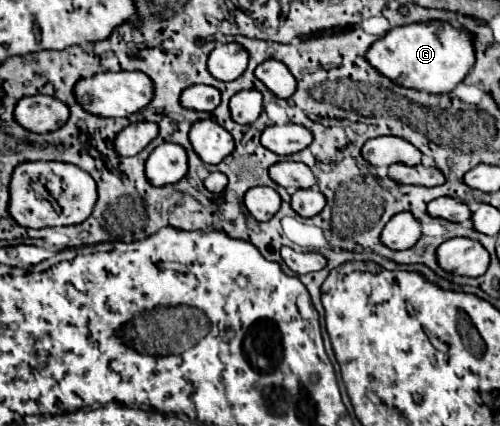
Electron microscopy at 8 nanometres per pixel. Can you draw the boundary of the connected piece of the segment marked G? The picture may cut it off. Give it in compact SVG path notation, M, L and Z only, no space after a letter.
M430 20L430 22L414 22L406 26L398 26L390 30L384 38L376 40L368 54L368 62L406 88L418 88L430 94L452 92L474 68L476 64L476 46L474 34L464 30L462 26L454 26L452 22Z

